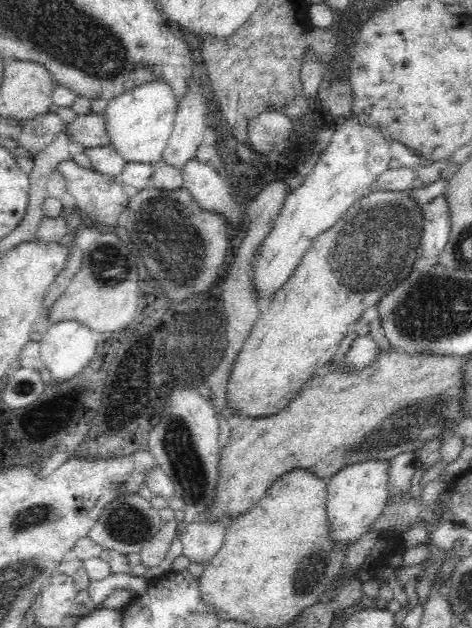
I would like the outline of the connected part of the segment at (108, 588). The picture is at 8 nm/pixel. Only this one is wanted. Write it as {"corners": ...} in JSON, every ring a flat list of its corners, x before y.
{"corners":[[127,573,109,574,103,579,91,580,88,587,92,602,95,606,101,606,103,600,110,597,116,590,136,590,137,594,145,593,148,580,143,576,133,576]]}

